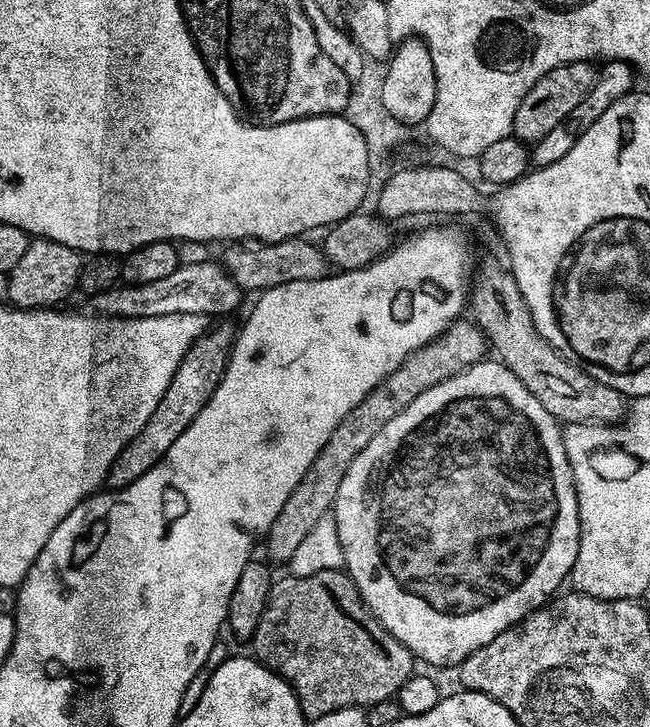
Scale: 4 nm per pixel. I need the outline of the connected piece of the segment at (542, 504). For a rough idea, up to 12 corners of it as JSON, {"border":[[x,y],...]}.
{"border":[[496,358],[330,514],[368,611],[458,666],[561,591],[561,425]]}

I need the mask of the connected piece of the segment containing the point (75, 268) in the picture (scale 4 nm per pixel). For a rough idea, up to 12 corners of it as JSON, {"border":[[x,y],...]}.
{"border":[[33,239],[7,273],[17,308],[60,306],[80,282],[81,253]]}

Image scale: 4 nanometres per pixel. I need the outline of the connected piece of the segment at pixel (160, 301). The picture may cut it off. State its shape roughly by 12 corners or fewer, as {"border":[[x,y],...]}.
{"border":[[215,259],[91,297],[96,316],[224,318],[242,289]]}

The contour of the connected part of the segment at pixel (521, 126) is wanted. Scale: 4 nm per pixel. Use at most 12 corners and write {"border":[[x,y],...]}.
{"border":[[591,60],[554,66],[522,98],[512,135],[531,146],[574,114]]}

